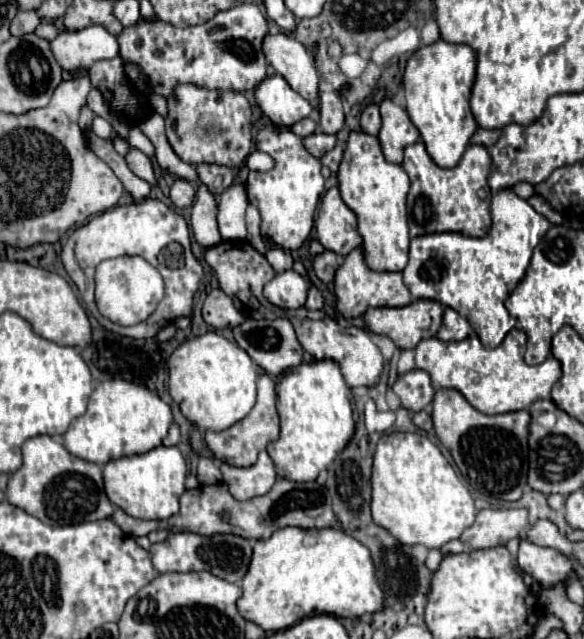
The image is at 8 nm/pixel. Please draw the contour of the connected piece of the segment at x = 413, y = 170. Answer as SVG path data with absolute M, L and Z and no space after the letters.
M418 140L414 144L410 144L404 150L404 162L402 168L406 170L408 178L410 178L410 192L408 192L408 228L410 228L410 236L422 236L426 234L434 234L434 232L460 232L464 236L486 236L486 232L490 230L490 204L488 204L488 196L490 196L490 188L488 188L488 174L490 174L490 166L492 166L492 158L488 154L488 150L484 146L468 146L464 156L460 158L460 162L454 168L440 168L432 162L432 158L428 156L428 152L424 150L424 142Z

